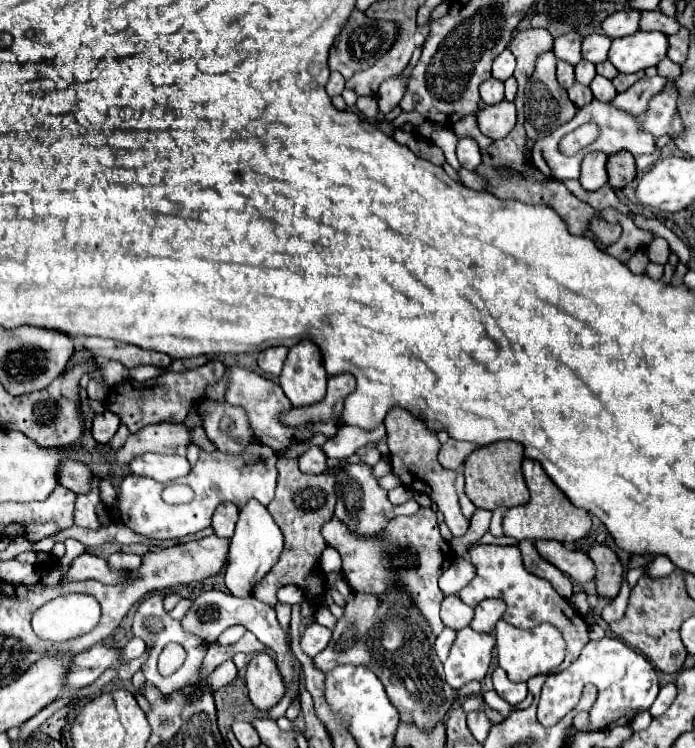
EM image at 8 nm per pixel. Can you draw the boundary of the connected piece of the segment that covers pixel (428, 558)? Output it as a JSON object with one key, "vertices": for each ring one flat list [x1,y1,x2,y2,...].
{"vertices":[[430,507,420,509,410,517,394,517,388,525,372,537,358,535,348,529,346,523,332,517,322,525,322,537,330,547,334,547,342,557,342,575,348,581,350,589,356,593,372,593,372,595,388,595,394,589,404,589,410,595,412,605,422,613,426,623,432,627,434,635,440,635,444,623,440,621,440,601,444,599,438,579,444,569,454,559,454,553,448,541,442,539,438,531,436,513]]}

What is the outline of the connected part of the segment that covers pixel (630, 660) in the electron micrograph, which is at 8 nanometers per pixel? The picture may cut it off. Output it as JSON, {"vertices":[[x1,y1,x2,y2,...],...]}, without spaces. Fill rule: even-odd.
{"vertices":[[604,637,598,641,588,641,580,659,572,663,568,669,548,675,538,703,538,721,544,727,558,723,570,709,574,709,586,683,598,685,598,699,590,709,586,731,604,731,604,727,612,729,616,725,630,723,636,717,636,713,646,711,654,703,660,691,656,671,648,659,632,651,624,641,616,637]]}

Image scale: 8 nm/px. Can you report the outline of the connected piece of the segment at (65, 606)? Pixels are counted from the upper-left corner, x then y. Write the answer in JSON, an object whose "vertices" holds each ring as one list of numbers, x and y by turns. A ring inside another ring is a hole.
{"vertices":[[66,593,32,615,32,629,50,641,68,641,92,631,100,619,100,603,86,593]]}

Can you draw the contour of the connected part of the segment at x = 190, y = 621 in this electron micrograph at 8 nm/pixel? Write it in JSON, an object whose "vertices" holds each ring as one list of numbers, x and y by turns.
{"vertices":[[202,591,194,601,192,601,192,607,188,609,188,613,182,617,182,627,184,631,192,633,192,635,198,635,200,639,208,641,208,643,214,643,218,639,218,635,232,627,232,625,244,625,248,631,252,631,268,649,272,649,278,657,276,657,276,663,278,663,278,669,284,677,284,683,288,685,288,681,292,681,292,655,290,655,290,649,286,645,286,639,284,639,284,631,280,629,278,625,278,619,276,619,276,613,274,613,274,607,266,605,266,603,260,603,258,599,254,597,234,597,230,593,222,593,222,591]]}

